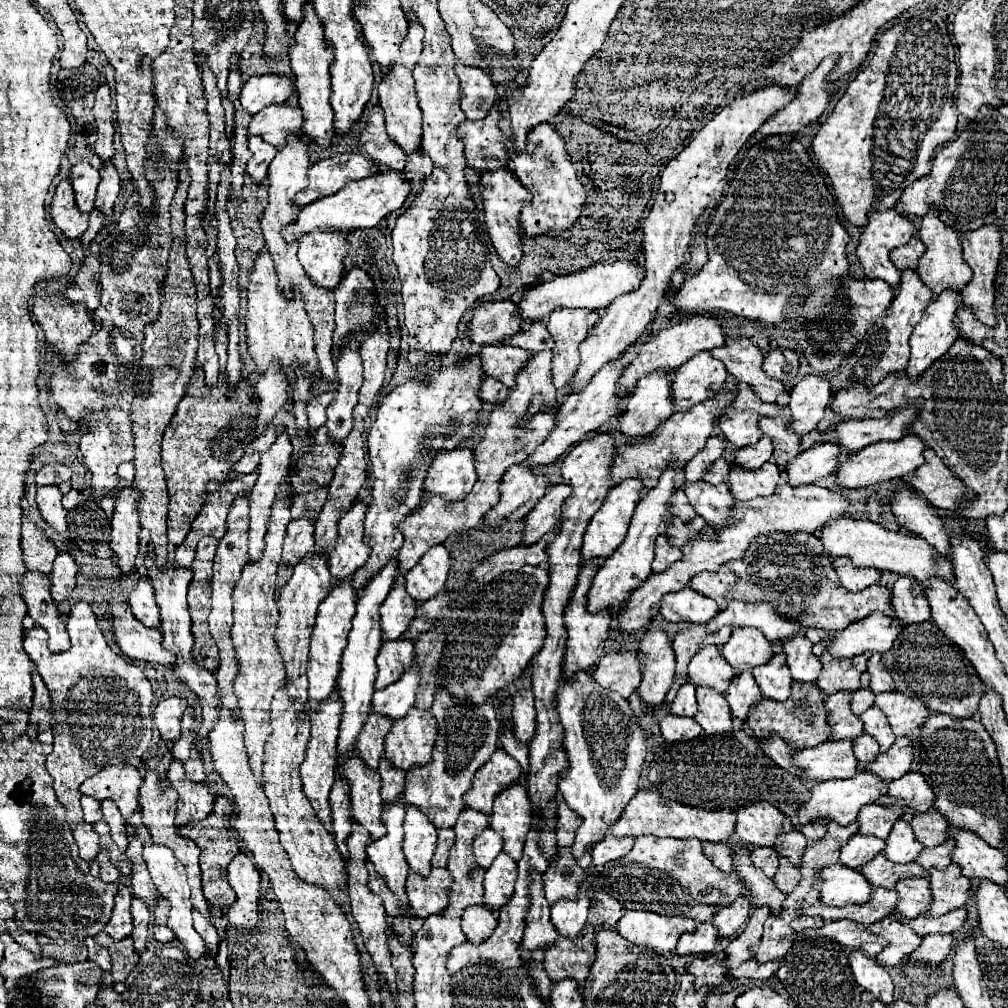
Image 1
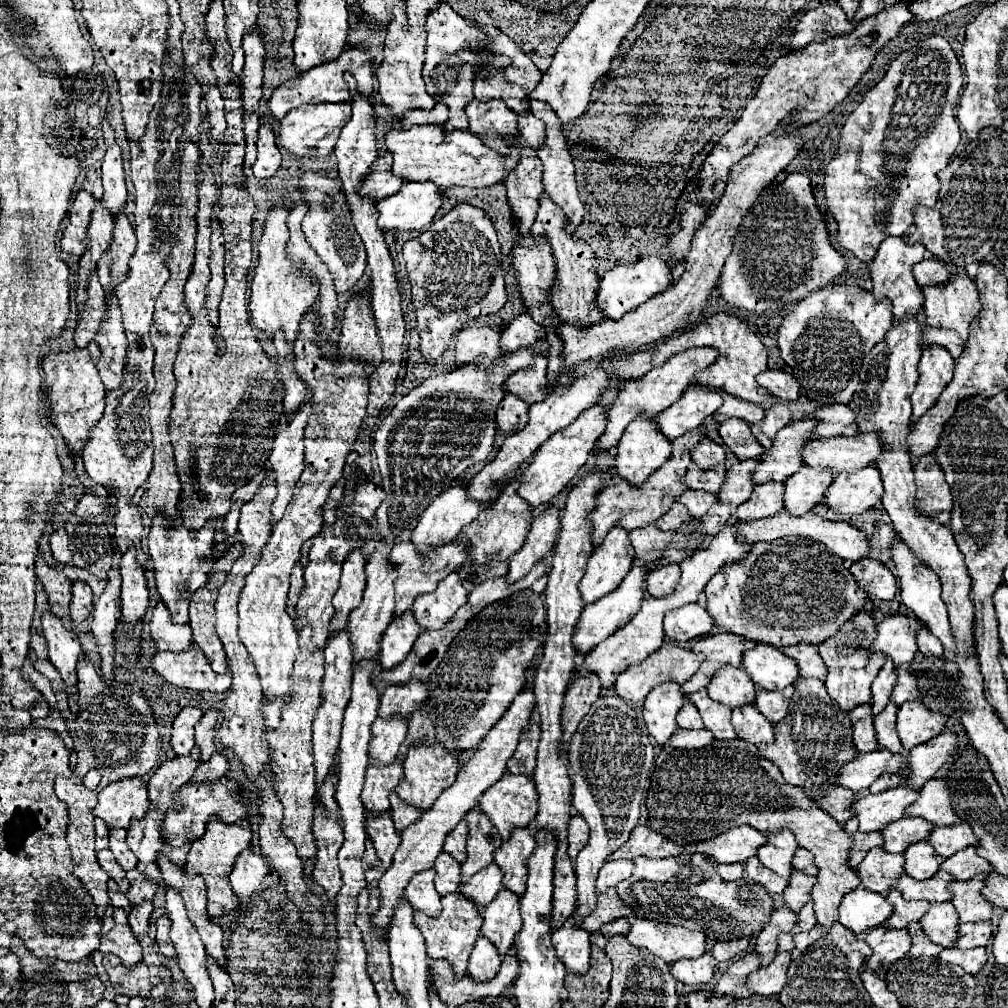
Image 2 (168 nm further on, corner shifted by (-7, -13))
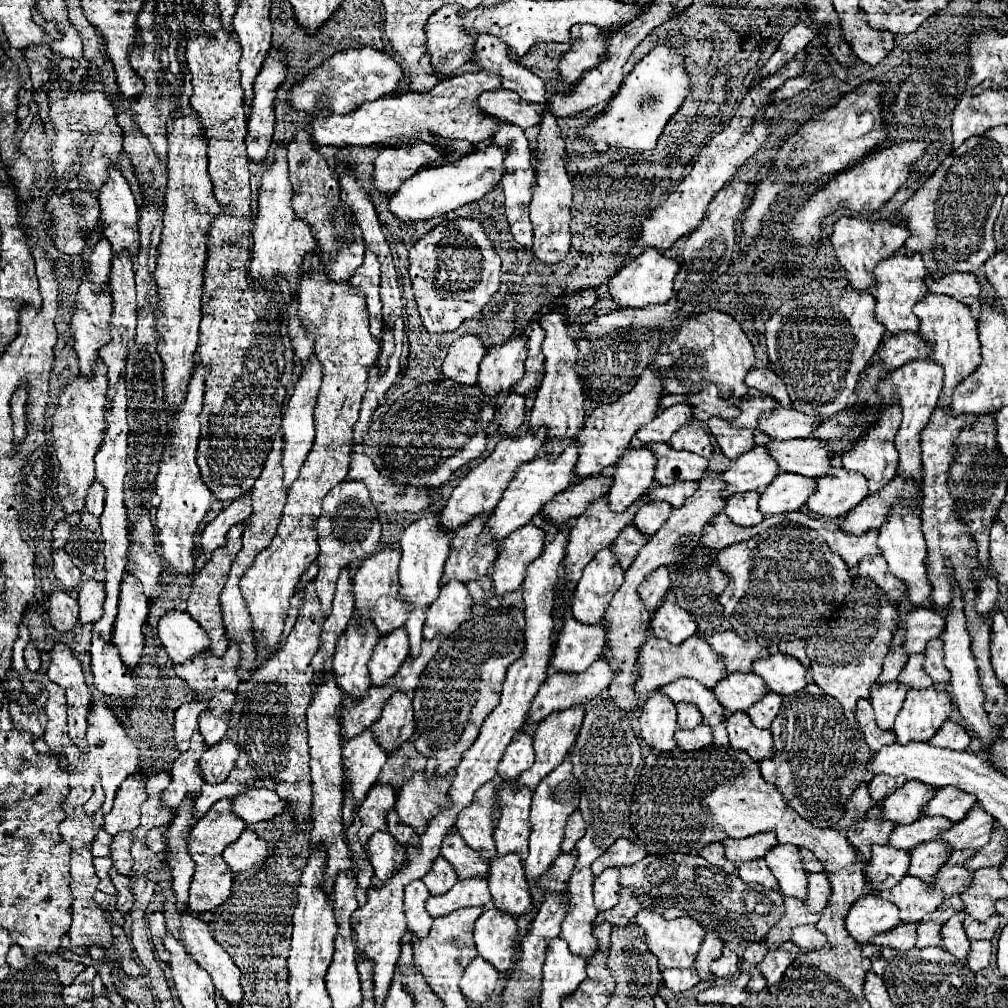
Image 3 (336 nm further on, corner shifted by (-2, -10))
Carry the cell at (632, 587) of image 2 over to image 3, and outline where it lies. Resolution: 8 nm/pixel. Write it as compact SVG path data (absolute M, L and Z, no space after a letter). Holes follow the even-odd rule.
M569 615L557 637L551 655L551 667L565 673L585 671L587 665L593 663L605 647L605 635L607 629L603 619L595 625L583 625Z

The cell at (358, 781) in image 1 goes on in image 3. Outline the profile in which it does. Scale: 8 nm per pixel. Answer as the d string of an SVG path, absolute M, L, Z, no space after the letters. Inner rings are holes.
M387 829L377 831L369 837L367 853L379 881L387 881L405 861L405 847L399 845Z

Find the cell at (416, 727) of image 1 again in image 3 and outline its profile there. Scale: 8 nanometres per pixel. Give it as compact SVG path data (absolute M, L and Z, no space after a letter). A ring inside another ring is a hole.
M425 771L415 773L409 783L405 783L397 793L395 811L401 821L413 825L413 829L421 833L421 829L425 829L425 821L437 813L439 805L445 805L453 777L455 771L449 771L445 775L433 773L431 777Z

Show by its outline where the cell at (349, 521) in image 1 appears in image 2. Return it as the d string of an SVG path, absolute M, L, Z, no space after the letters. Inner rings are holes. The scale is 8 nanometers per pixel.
M354 550L342 564L342 578L340 578L340 590L336 592L332 604L334 604L334 618L330 622L330 632L338 632L346 628L350 612L360 604L366 576L364 576L364 558L360 550Z

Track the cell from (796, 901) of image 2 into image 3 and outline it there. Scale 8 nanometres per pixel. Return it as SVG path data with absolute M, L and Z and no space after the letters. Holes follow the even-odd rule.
M807 873L807 897L803 899L807 911L821 913L827 905L829 893L831 893L831 885L825 879L825 873Z

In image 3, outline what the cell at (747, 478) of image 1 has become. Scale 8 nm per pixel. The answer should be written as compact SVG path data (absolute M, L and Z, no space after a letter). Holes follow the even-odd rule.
M747 491L747 493L737 493L729 497L725 515L737 525L745 525L745 527L759 525L765 519L763 513L759 511L759 493Z

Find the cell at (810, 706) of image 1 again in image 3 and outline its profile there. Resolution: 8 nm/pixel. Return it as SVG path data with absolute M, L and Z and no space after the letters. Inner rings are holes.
M807 683L801 693L793 693L789 697L783 697L781 713L775 717L771 725L775 753L771 759L763 759L759 763L759 769L767 781L775 781L775 785L781 789L783 797L789 801L789 805L807 817L807 821L813 821L817 827L835 827L837 819L841 817L841 809L845 809L845 801L849 799L849 793L873 773L865 773L865 761L873 757L873 751L863 741L863 735L859 731L859 723L855 719L855 713L845 711L839 701L833 701L833 697L825 695L815 683Z

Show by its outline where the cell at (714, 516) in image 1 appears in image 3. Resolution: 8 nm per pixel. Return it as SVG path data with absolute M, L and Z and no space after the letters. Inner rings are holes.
M683 481L683 483L673 483L673 485L653 485L649 489L649 499L651 501L667 501L673 507L681 507L687 497L691 497L699 485L695 481Z

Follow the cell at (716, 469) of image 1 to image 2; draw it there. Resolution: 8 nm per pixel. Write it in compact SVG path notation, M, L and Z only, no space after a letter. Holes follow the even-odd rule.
M690 464L690 468L686 470L686 476L682 478L684 484L688 488L694 490L706 490L712 494L718 494L724 482L724 466L714 466L714 468L698 468L698 464Z

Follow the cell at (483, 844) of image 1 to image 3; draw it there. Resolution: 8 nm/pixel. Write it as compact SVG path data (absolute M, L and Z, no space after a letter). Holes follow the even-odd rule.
M469 877L469 879L459 879L447 893L429 897L427 909L431 917L441 917L459 907L475 907L475 905L483 907L489 901L491 893L487 881L481 877Z

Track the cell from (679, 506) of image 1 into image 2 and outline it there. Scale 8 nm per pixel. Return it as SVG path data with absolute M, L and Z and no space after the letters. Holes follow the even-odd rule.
M676 502L654 526L658 530L678 530L682 524L686 524L690 520L690 514L686 508L682 508L680 502Z

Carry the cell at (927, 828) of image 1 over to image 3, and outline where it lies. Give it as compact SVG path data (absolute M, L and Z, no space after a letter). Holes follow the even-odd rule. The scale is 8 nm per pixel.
M973 807L963 821L953 823L953 827L941 831L939 837L951 849L981 849L985 843L989 843L993 823L995 819L989 813L985 813L981 807Z

